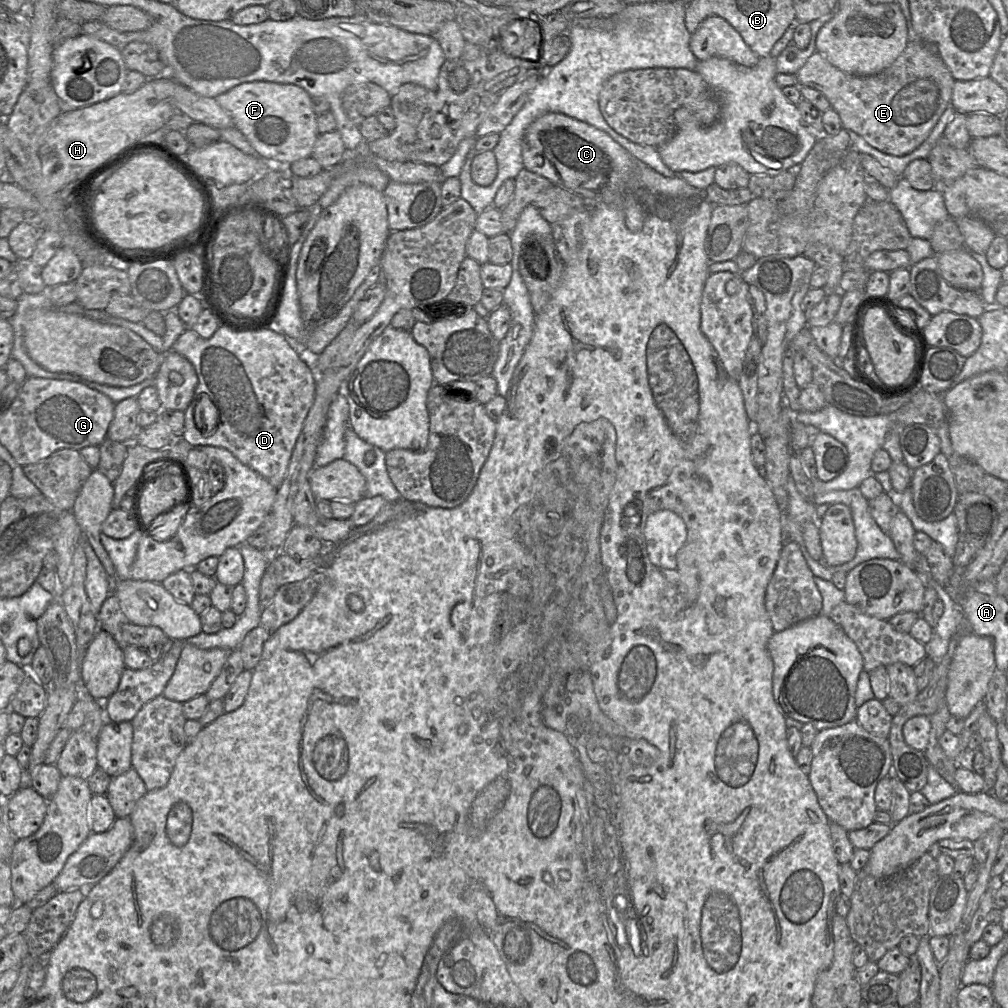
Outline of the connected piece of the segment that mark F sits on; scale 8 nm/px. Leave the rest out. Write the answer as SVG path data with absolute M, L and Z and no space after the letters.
M254 81L237 85L215 97L215 100L233 118L235 127L246 136L259 155L268 161L291 165L312 155L314 144L320 135L318 115L312 109L312 97L303 88L293 84Z

